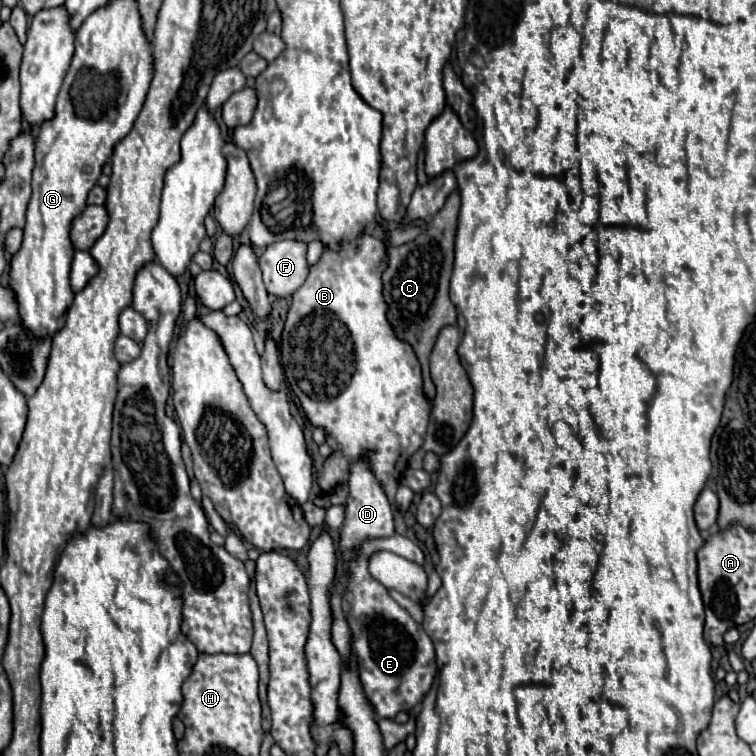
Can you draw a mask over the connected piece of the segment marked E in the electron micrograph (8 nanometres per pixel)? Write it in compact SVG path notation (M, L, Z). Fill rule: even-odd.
M394 534L390 538L366 540L354 548L354 558L348 562L348 586L342 596L342 612L352 630L352 650L358 666L358 676L368 702L378 718L394 718L400 710L408 712L422 702L436 676L434 646L424 628L412 614L398 606L388 590L368 574L368 556L374 550L388 550L406 556L416 564L424 564L424 552L406 536ZM398 688L398 694L394 690Z

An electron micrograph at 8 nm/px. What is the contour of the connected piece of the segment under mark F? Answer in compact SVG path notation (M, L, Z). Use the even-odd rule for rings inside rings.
M280 240L262 252L260 266L268 294L292 296L302 286L310 272L306 248L308 244L300 240Z

